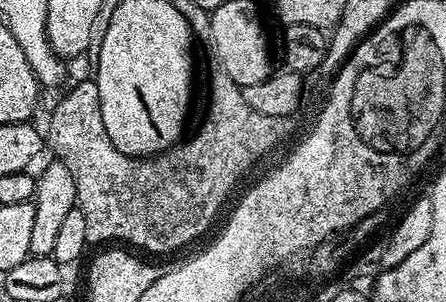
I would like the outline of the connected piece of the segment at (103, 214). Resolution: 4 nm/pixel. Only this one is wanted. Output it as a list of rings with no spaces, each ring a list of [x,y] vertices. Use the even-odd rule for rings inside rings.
[[[213,71],[212,96],[208,99],[208,112],[200,123],[200,132],[193,139],[185,138],[179,145],[167,147],[156,155],[127,155],[118,150],[110,137],[106,137],[95,78],[88,77],[81,83],[74,84],[57,101],[56,108],[48,119],[48,131],[52,134],[53,149],[60,154],[57,156],[72,170],[76,182],[76,202],[86,217],[89,244],[119,241],[133,248],[141,247],[136,249],[144,252],[176,251],[179,247],[194,242],[199,235],[207,233],[212,218],[219,213],[232,186],[243,177],[244,170],[255,159],[262,158],[291,129],[291,118],[279,119],[266,117],[266,113],[254,113],[254,109],[246,105],[239,85],[224,71]]]

